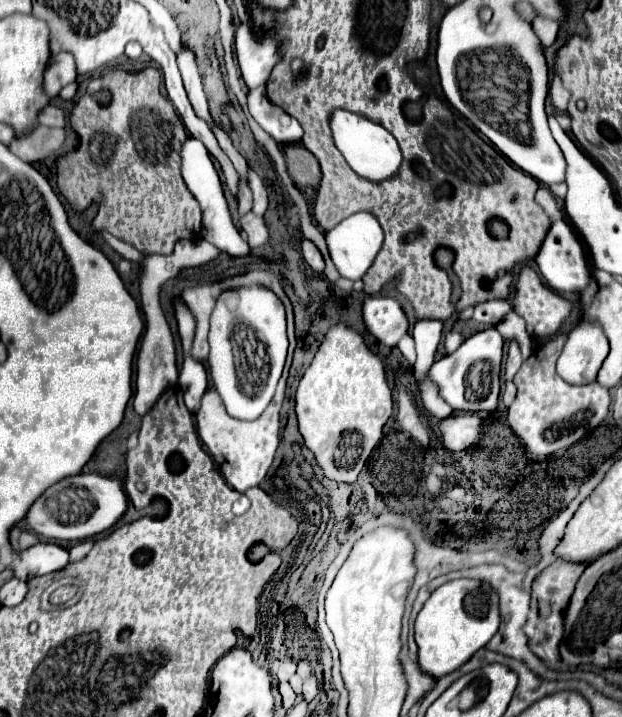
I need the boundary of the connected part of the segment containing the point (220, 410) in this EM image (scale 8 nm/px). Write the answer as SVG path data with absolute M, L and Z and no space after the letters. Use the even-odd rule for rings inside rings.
M285 376L281 378L277 392L271 400L271 404L267 406L267 410L253 422L243 422L243 420L235 420L231 418L225 408L223 402L219 400L219 394L213 388L207 388L203 398L201 398L201 408L195 412L195 420L197 420L197 434L203 440L203 444L209 448L209 454L213 456L213 460L217 462L219 470L223 472L227 484L239 492L245 492L247 488L259 486L259 482L265 478L277 444L279 444L279 410L285 398Z

